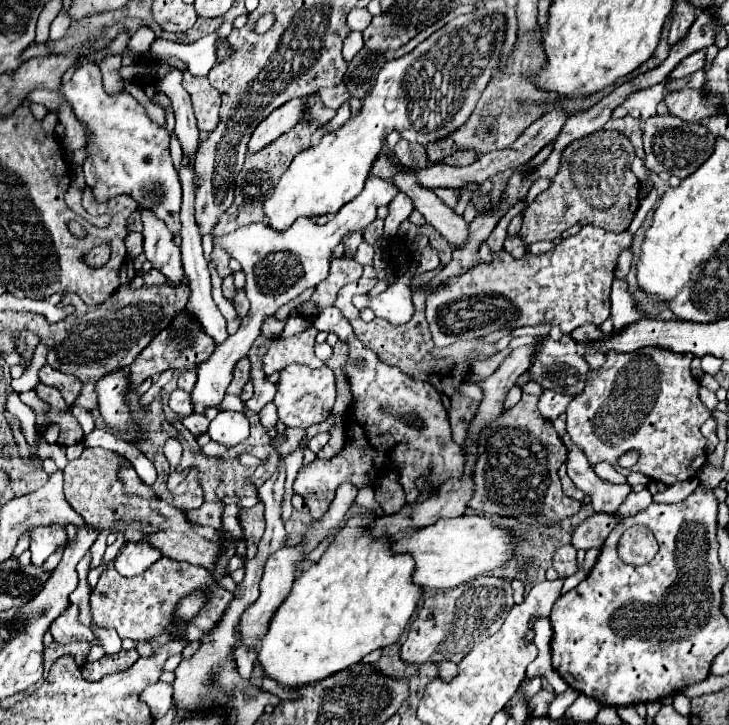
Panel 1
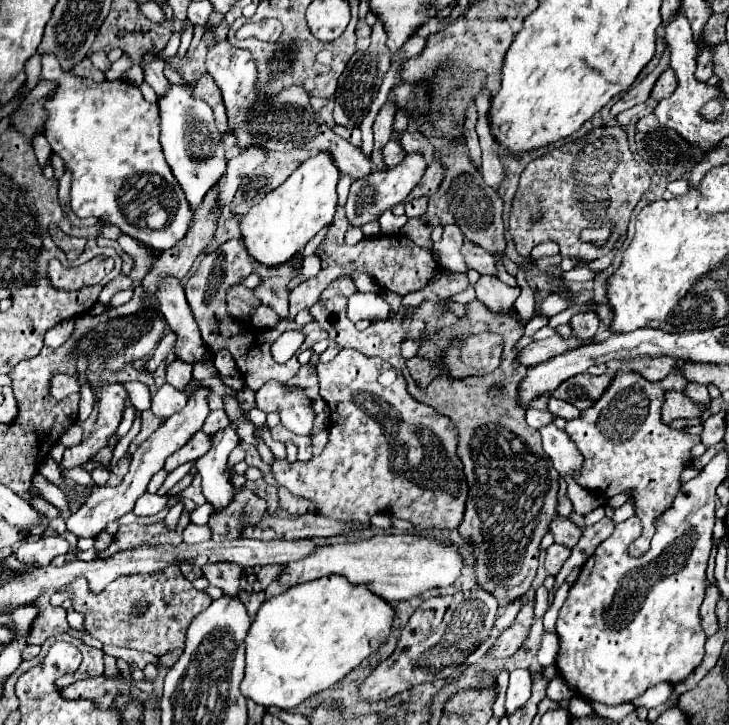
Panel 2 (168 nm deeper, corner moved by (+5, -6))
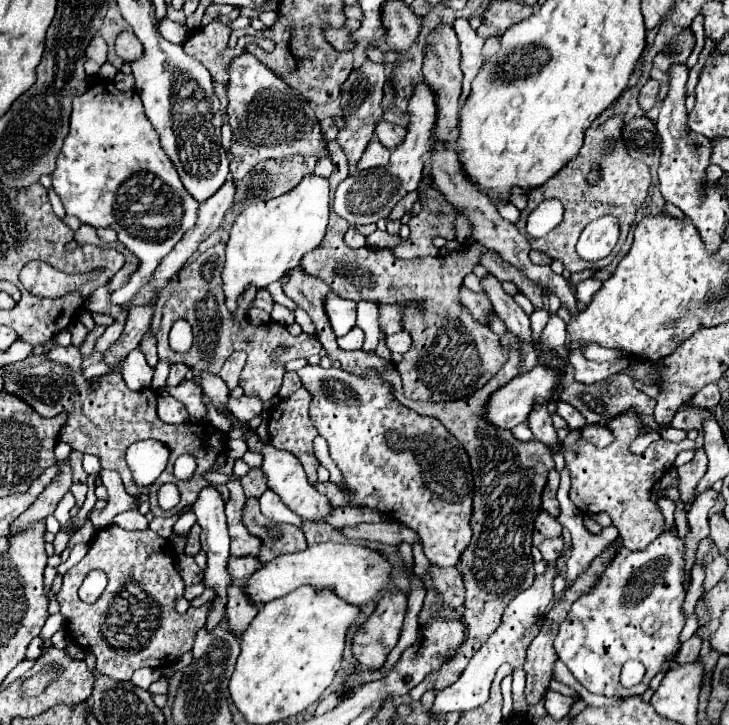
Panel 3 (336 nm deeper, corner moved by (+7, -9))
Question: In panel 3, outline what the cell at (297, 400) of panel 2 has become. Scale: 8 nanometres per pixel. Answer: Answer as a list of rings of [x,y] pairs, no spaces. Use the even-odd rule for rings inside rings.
[[[242,396],[240,400],[230,398],[228,402],[228,410],[244,422],[250,422],[254,416],[260,416],[262,408],[264,408],[264,402],[258,396]]]

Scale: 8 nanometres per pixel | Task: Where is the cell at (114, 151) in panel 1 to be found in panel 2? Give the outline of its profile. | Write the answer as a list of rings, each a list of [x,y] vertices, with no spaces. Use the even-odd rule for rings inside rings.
[[[54,55],[42,57],[42,77],[52,77],[58,83],[58,93],[48,99],[46,111],[46,139],[52,147],[53,154],[58,155],[66,163],[66,169],[72,173],[72,211],[78,217],[98,217],[106,225],[116,225],[124,235],[158,249],[166,251],[174,247],[188,231],[190,221],[194,219],[194,211],[186,201],[182,187],[166,165],[160,141],[158,141],[158,107],[148,103],[140,89],[128,81],[102,81],[96,83],[92,79],[82,79],[70,73],[64,73]],[[162,211],[166,215],[164,227],[154,229],[148,225],[148,217]]]

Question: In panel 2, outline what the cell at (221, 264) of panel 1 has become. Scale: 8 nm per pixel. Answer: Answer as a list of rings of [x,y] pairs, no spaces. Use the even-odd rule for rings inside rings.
[[[232,239],[232,241],[226,241],[224,245],[220,245],[214,253],[208,253],[202,263],[198,265],[196,273],[188,279],[186,287],[184,287],[184,293],[186,293],[186,301],[200,325],[200,331],[202,331],[202,341],[204,345],[210,349],[210,353],[218,353],[222,349],[228,349],[232,353],[232,357],[236,359],[238,363],[238,369],[242,373],[242,379],[244,383],[258,391],[266,381],[278,381],[278,383],[286,383],[288,379],[292,379],[298,369],[300,369],[300,363],[296,357],[292,357],[288,363],[284,365],[278,365],[272,355],[270,355],[270,347],[272,343],[288,329],[298,329],[306,335],[306,341],[302,345],[302,351],[304,349],[310,349],[316,341],[320,339],[326,339],[326,331],[316,323],[308,323],[308,325],[298,325],[294,319],[288,319],[288,321],[280,321],[278,325],[270,327],[270,329],[258,329],[254,327],[252,323],[244,323],[244,321],[238,321],[234,317],[230,317],[228,309],[226,309],[226,291],[230,287],[234,287],[236,283],[240,283],[244,277],[248,277],[250,273],[254,271],[252,267],[252,259],[250,255],[246,253],[244,245],[238,241],[238,239]]]

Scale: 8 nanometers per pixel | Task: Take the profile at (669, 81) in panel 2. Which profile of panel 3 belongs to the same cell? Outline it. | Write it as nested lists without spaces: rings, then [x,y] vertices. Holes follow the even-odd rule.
[[[648,80],[642,90],[640,90],[640,96],[638,96],[638,102],[642,106],[642,110],[650,110],[652,106],[656,106],[658,102],[658,90],[660,90],[660,82],[658,80]]]

